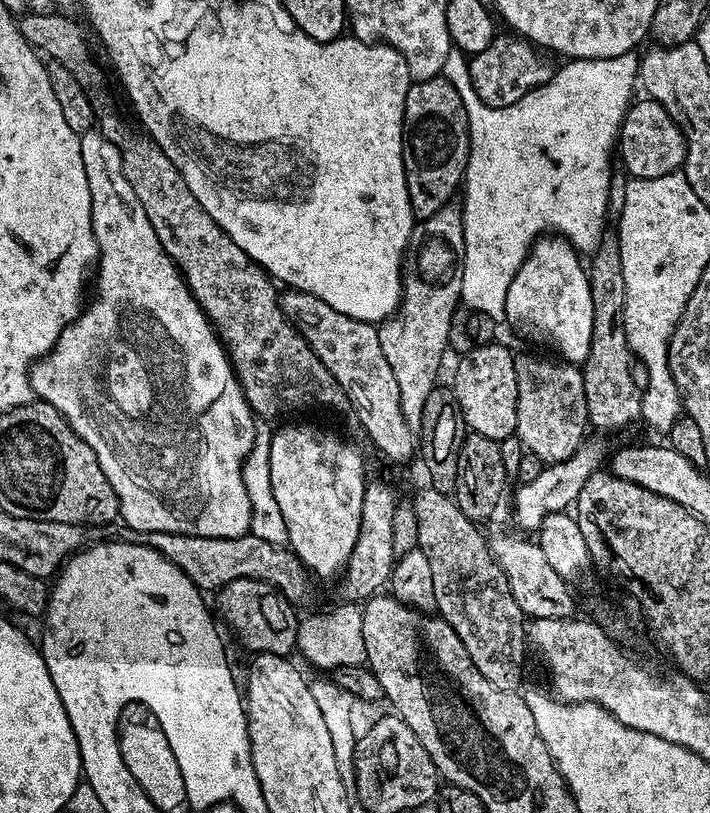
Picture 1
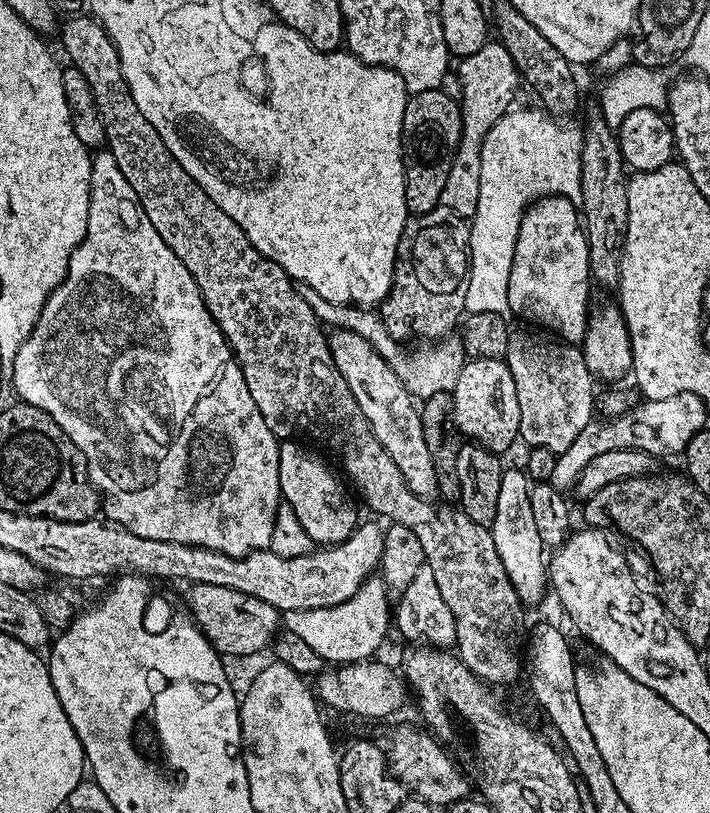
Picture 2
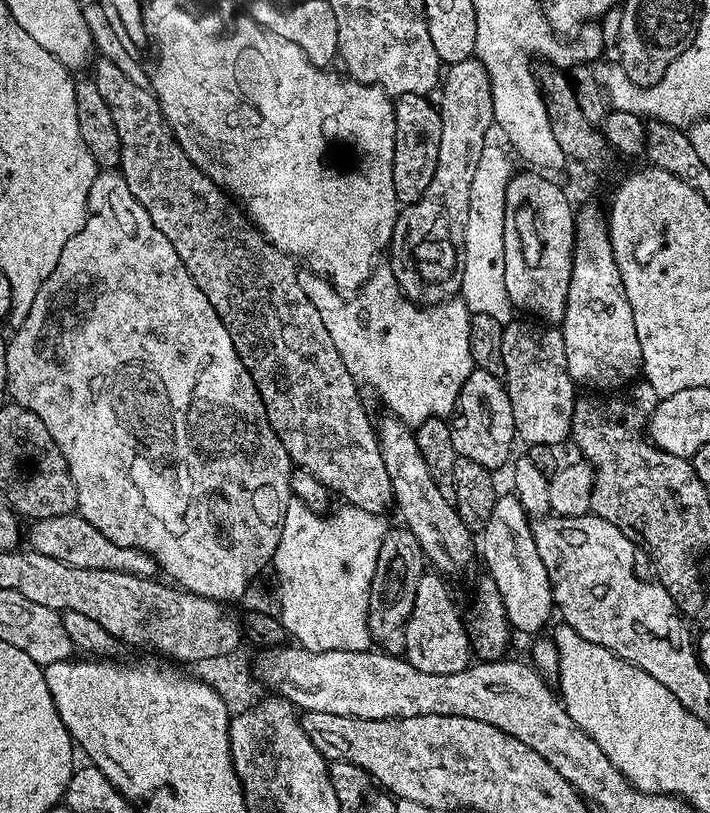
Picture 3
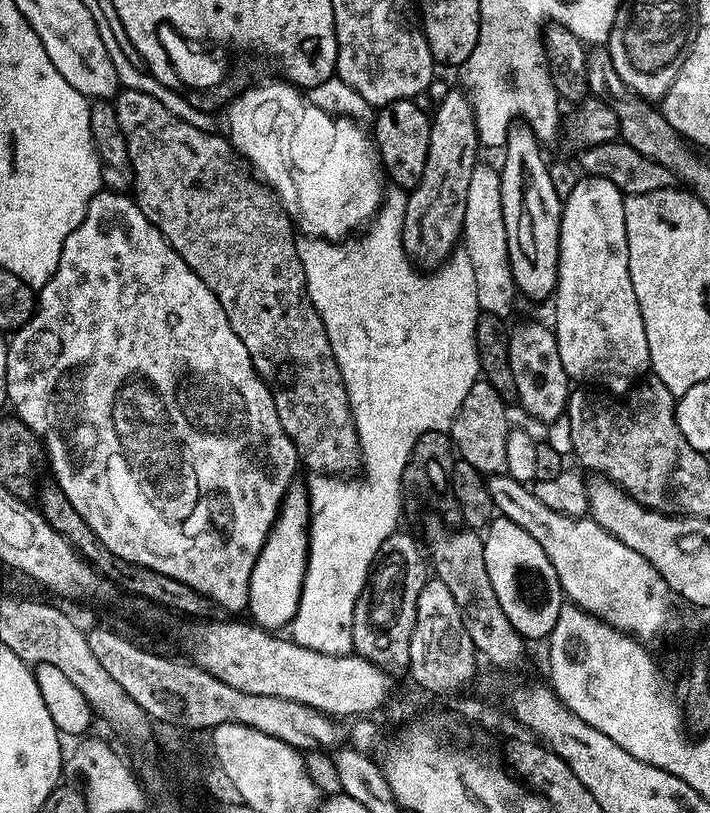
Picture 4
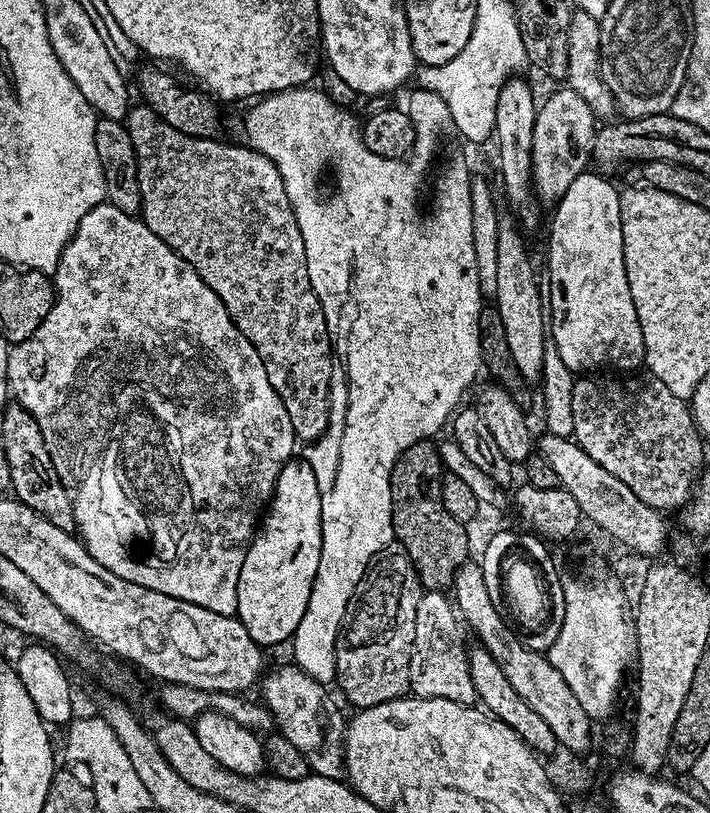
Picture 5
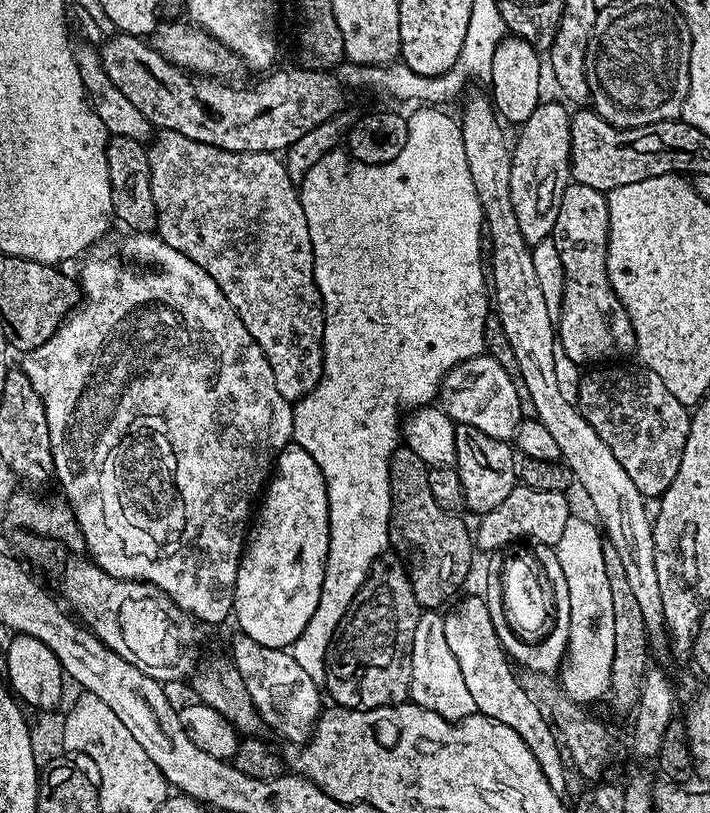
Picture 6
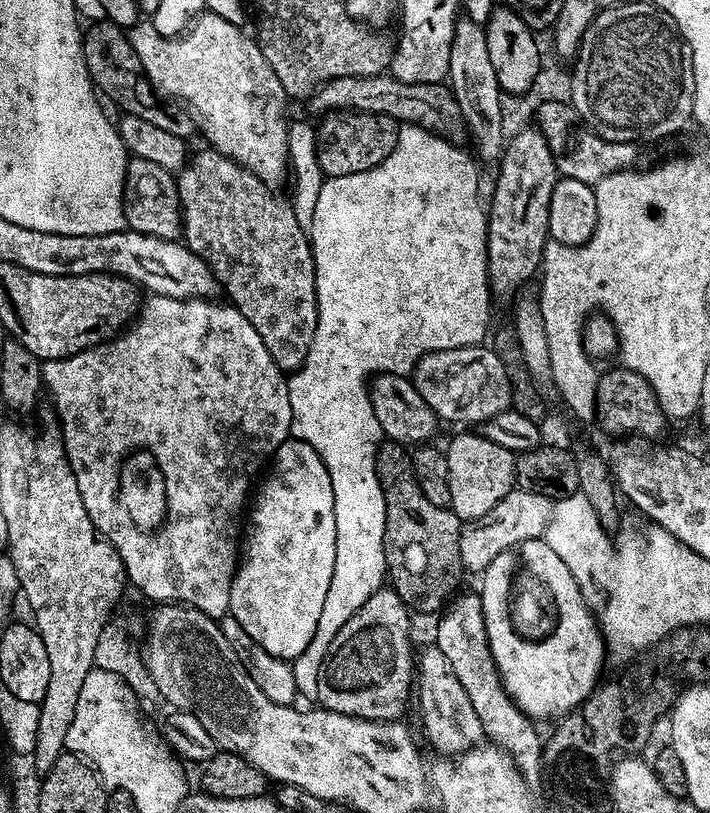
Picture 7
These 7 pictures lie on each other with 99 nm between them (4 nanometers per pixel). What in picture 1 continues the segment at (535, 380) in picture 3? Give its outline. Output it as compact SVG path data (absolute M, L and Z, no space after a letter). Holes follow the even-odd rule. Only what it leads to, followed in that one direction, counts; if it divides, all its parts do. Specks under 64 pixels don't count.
M516 356L516 377L518 378L518 418L516 419L516 437L520 440L521 444L531 455L543 460L545 465L557 464L566 458L570 458L576 451L580 449L581 444L586 439L586 433L589 431L590 425L588 422L588 411L586 410L586 390L584 389L584 374L583 371L575 364L569 364L567 360L559 358L551 358L547 360L544 356Z

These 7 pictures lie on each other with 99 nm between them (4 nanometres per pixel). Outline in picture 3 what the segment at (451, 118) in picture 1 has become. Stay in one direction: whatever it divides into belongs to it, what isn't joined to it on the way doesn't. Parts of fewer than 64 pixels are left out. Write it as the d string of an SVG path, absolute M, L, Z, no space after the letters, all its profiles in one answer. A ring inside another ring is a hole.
M402 94L395 97L394 110L394 194L401 205L413 204L426 194L438 167L438 146L442 142L439 107L428 96Z

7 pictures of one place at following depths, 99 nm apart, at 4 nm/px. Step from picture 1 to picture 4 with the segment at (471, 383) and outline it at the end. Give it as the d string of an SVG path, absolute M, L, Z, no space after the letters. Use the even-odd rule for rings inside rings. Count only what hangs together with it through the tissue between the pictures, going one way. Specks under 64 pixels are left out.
M480 378L474 386L470 386L470 394L462 402L458 414L454 418L450 435L459 459L470 462L479 472L488 476L498 476L507 473L506 442L510 431L506 402L490 386L487 380Z

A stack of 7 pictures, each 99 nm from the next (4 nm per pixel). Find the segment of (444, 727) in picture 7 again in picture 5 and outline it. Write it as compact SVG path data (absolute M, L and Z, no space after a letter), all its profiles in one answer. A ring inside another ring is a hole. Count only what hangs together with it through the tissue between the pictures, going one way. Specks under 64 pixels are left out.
M428 590L421 595L410 658L410 688L417 697L437 696L450 698L450 702L459 704L477 703L478 697L468 665L469 649L464 648L463 631L465 629L453 601L443 591Z

